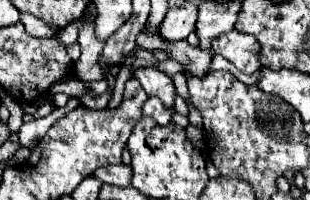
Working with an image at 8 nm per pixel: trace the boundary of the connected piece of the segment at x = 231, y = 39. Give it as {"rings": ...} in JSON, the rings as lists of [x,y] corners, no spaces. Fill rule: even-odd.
{"rings":[[[238,31],[224,33],[218,39],[214,39],[212,53],[222,55],[224,59],[234,63],[236,69],[240,69],[246,75],[252,75],[252,73],[256,73],[260,69],[258,41],[256,41],[254,35],[238,33]]]}

